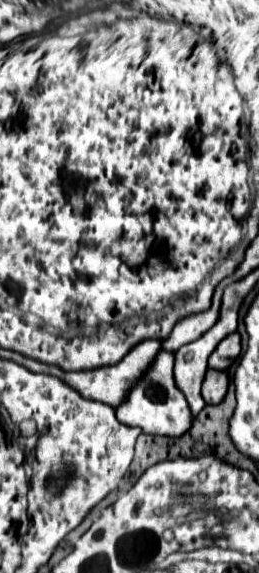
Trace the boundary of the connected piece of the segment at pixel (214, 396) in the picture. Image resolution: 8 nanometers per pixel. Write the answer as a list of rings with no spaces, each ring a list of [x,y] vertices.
[[[208,369],[206,379],[202,383],[202,397],[208,405],[218,405],[228,391],[228,373]]]

